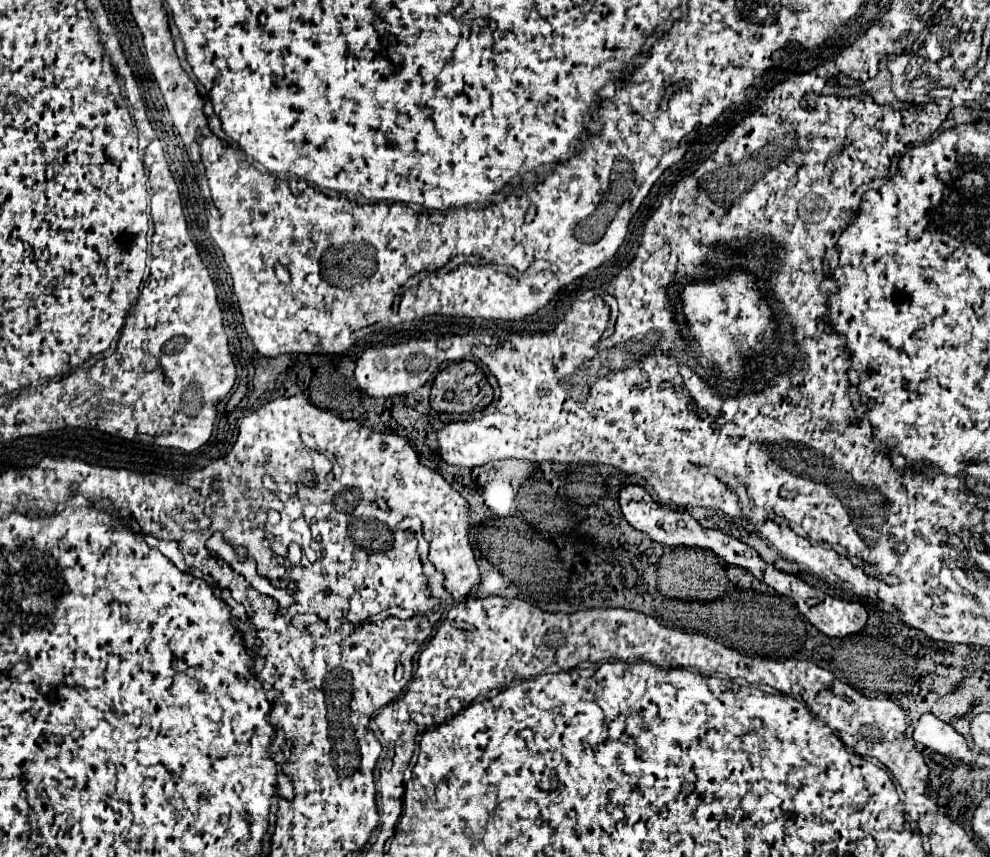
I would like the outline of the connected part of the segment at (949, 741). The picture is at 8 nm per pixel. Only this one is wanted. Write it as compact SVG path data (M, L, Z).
M922 715L916 729L914 729L914 741L922 743L924 747L934 749L940 755L946 755L954 761L972 761L972 751L966 745L966 739L954 731L952 725L936 719L934 715Z

